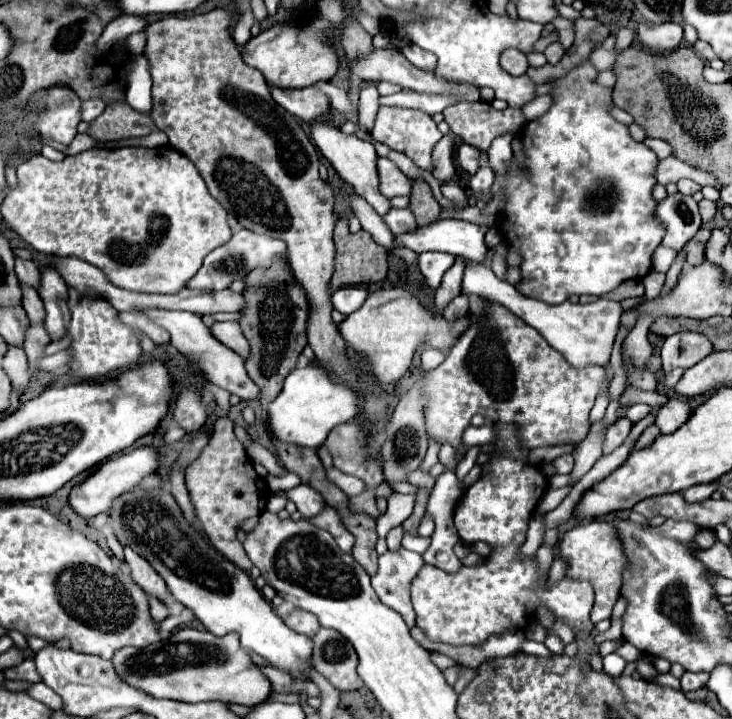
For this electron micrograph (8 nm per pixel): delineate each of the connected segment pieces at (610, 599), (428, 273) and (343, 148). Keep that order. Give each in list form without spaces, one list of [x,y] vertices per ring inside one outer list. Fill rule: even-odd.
[[[588,521],[588,523],[576,525],[574,529],[566,531],[566,535],[562,537],[560,555],[564,555],[570,563],[568,573],[566,573],[568,577],[580,579],[580,581],[590,581],[594,585],[596,603],[592,609],[592,621],[598,623],[602,619],[610,619],[612,607],[620,597],[622,573],[624,573],[626,561],[628,561],[616,527],[608,521]]]
[[[426,251],[422,255],[418,255],[418,265],[422,275],[426,277],[426,283],[432,289],[438,289],[442,275],[454,265],[454,255],[448,253],[436,253],[436,251]]]
[[[324,115],[324,117],[320,117],[318,121],[310,123],[310,133],[312,133],[312,139],[314,139],[316,147],[320,147],[322,155],[334,165],[336,173],[340,175],[340,179],[342,179],[344,183],[348,183],[350,187],[354,187],[354,191],[356,191],[360,197],[364,197],[364,199],[378,211],[378,215],[386,213],[386,209],[390,209],[390,201],[388,201],[386,197],[382,197],[382,193],[380,193],[380,189],[378,189],[378,173],[376,173],[376,159],[378,159],[378,155],[376,155],[376,151],[374,151],[374,145],[368,143],[368,141],[358,139],[356,135],[346,135],[346,133],[342,133],[342,131],[334,125],[334,121],[330,121],[328,117],[330,117],[330,115]]]

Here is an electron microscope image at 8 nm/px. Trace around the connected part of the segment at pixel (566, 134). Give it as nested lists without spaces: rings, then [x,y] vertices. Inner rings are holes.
[[[584,59],[578,67],[570,69],[564,77],[560,79],[554,79],[550,81],[552,83],[552,89],[550,89],[550,97],[552,97],[552,107],[542,115],[538,117],[536,121],[530,121],[524,125],[524,129],[520,131],[520,141],[522,141],[522,151],[524,151],[524,159],[526,161],[516,161],[514,157],[510,159],[508,163],[508,173],[506,175],[496,175],[494,179],[494,185],[490,187],[490,193],[486,195],[478,195],[478,199],[482,197],[484,203],[492,201],[494,197],[502,197],[504,201],[504,207],[500,211],[500,219],[498,219],[498,229],[502,233],[502,241],[510,247],[514,245],[514,249],[520,253],[522,257],[522,263],[520,263],[520,271],[522,271],[522,279],[520,283],[516,285],[516,289],[526,295],[526,297],[534,297],[534,299],[540,299],[540,301],[546,301],[550,305],[558,305],[562,301],[566,301],[570,295],[606,295],[610,291],[614,291],[620,283],[628,281],[628,279],[642,279],[650,273],[650,259],[652,259],[652,253],[656,251],[656,247],[662,243],[662,237],[666,235],[666,227],[662,225],[662,221],[656,217],[656,201],[652,197],[652,189],[656,185],[656,165],[658,165],[658,159],[656,159],[656,153],[652,149],[648,149],[644,143],[638,143],[632,139],[630,131],[626,125],[618,123],[612,115],[610,115],[610,107],[614,105],[612,103],[612,89],[610,87],[602,87],[596,83],[596,75],[598,75],[598,69],[588,61]]]

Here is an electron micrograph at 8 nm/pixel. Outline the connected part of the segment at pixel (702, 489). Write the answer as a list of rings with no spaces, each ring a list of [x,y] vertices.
[[[708,483],[708,485],[694,485],[694,487],[688,487],[682,491],[686,501],[688,503],[696,503],[696,501],[704,501],[708,499],[712,493],[714,493],[714,485]]]

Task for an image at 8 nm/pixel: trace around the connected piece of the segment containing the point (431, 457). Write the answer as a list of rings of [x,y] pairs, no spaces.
[[[432,441],[430,447],[428,447],[428,453],[426,453],[426,457],[424,457],[422,465],[420,465],[422,471],[428,473],[428,471],[438,463],[438,449],[440,449],[440,445],[434,445],[434,441]]]

